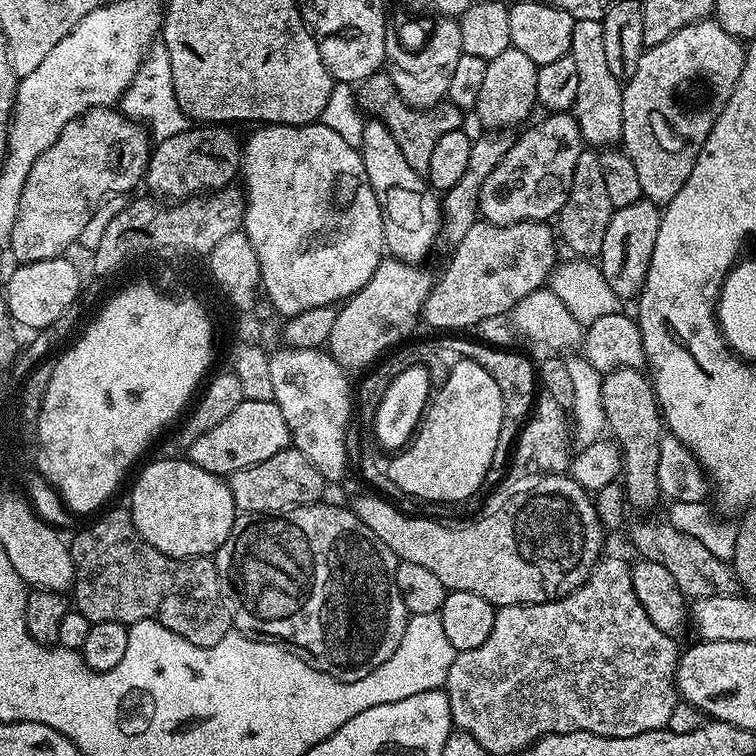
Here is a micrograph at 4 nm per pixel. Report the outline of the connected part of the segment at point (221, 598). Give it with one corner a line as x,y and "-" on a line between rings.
127,507
111,508
103,513
105,516
101,520
94,521
89,528
82,529
70,540
74,566
74,581
70,592
71,595
76,595
75,611
82,613
91,624
118,622
131,626
139,620
157,620
162,626
166,626
166,630
203,648
222,642
222,638
233,631
232,609
228,606
224,587
218,578
215,559
189,556
187,560
179,560
162,554
162,550
154,550
154,546
150,546
150,542
146,542
138,534

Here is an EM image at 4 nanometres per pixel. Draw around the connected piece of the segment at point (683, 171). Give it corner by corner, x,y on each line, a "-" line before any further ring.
714,18
699,20
690,26
682,26
678,34
670,34
666,42
645,47
638,58
638,70
623,85
622,98
622,150
634,162
638,183
642,185
642,197
657,206
666,206
686,186
690,170
706,142
718,114
726,110
734,86
744,65
745,45
738,38
726,34

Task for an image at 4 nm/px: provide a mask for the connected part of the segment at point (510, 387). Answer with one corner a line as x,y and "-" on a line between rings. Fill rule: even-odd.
456,338
455,349
463,354
465,360
478,362
494,382
498,382
498,390
502,393
502,434
498,434
498,450
494,450
494,462
492,468
486,470
485,485
496,486
508,475
510,471
510,461
514,451
517,436
524,426
524,421
528,419
533,404
538,395
538,368
535,363
531,364
520,352
507,352
504,348
491,348
488,344
479,344
476,340
463,340

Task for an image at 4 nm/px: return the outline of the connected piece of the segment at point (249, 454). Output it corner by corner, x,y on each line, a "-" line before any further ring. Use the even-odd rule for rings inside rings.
241,399
240,405
224,421
218,422
218,426
211,430
206,430
206,434
198,434
198,438
187,445
186,458
194,466
210,470
210,474
227,478
246,466
254,466
258,462
266,462
266,458
274,458
274,454
291,444
291,432
276,401
254,402

